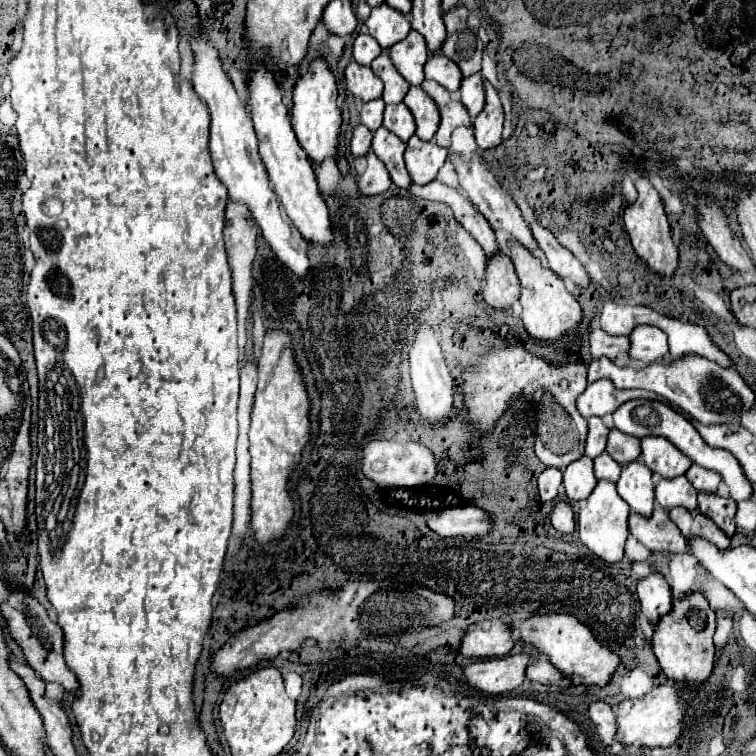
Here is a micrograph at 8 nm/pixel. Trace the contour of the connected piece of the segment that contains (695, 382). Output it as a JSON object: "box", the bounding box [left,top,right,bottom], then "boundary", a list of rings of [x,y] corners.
{"box":[589,356,755,426],"boundary":[[[685,356],[677,362],[661,366],[659,362],[647,366],[645,370],[633,370],[629,366],[617,366],[607,358],[593,360],[589,366],[589,382],[597,382],[597,378],[609,378],[619,390],[643,388],[651,390],[669,400],[669,404],[681,408],[693,420],[709,426],[709,424],[741,424],[741,414],[751,410],[755,402],[753,390],[743,382],[743,378],[735,370],[725,370],[715,362],[709,362],[699,356]]]}

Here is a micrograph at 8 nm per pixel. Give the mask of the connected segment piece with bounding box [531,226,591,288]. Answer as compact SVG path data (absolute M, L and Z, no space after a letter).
M531 226L533 228L533 236L539 244L539 248L543 250L549 268L559 276L559 278L567 278L573 284L581 286L581 288L589 288L591 286L591 276L585 270L585 266L565 248L557 242L557 238L543 226Z

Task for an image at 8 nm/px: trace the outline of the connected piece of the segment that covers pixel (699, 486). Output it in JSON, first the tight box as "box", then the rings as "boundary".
{"box":[687,464,721,494],"boundary":[[[693,464],[689,470],[687,470],[687,480],[695,486],[695,490],[699,492],[709,492],[709,494],[715,494],[717,492],[717,486],[721,482],[721,476],[717,472],[711,472],[711,470],[705,470],[697,464]]]}

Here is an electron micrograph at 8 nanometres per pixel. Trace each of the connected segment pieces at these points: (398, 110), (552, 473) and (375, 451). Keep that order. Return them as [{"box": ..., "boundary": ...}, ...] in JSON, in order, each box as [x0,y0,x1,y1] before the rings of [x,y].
[{"box":[383,104,415,142],"boundary":[[[387,104],[383,126],[407,142],[415,134],[415,120],[405,104]]]},{"box":[539,468,561,502],"boundary":[[[547,468],[539,476],[539,496],[543,502],[553,502],[559,494],[561,486],[561,470],[559,468]]]},{"box":[363,440,437,488],"boundary":[[[373,440],[363,448],[363,472],[369,480],[385,488],[415,488],[425,486],[437,476],[437,460],[433,452],[423,444],[399,444],[387,440]]]}]

